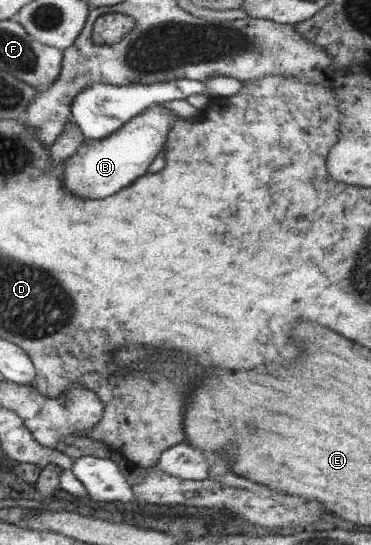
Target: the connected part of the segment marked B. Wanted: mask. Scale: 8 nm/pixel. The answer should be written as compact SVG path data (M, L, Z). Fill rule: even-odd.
M153 105L128 120L108 137L96 141L85 139L76 154L64 162L61 183L71 195L83 199L98 199L114 194L143 176L152 160L163 153L168 131L176 123L176 118L166 108Z

